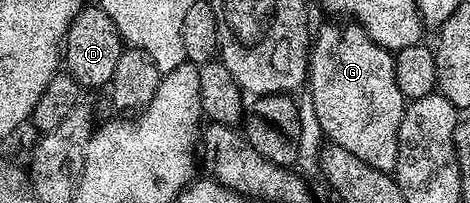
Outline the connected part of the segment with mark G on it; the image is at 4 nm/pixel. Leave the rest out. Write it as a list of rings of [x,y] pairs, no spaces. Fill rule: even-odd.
[[[343,23],[347,24],[323,24],[319,32],[317,28],[309,52],[307,78],[315,120],[323,127],[330,143],[349,150],[349,154],[357,154],[361,162],[369,162],[369,166],[377,170],[394,173],[399,149],[399,127],[405,109],[405,97],[401,86],[397,84],[395,57],[388,49],[370,40],[362,24]]]

